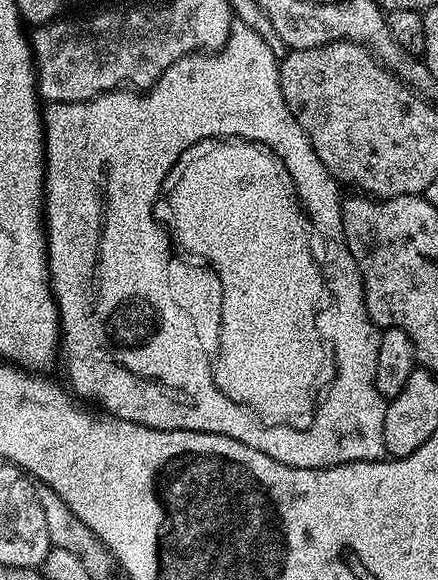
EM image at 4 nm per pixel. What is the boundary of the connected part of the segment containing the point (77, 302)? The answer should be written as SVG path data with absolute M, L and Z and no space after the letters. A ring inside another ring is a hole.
M237 24L229 33L228 42L215 55L189 55L178 59L147 91L136 92L131 88L121 87L111 89L109 93L100 93L97 97L91 97L88 101L49 104L43 110L42 120L44 123L44 216L48 238L48 275L52 283L52 295L56 298L56 306L60 312L62 361L68 364L69 382L67 381L67 384L81 398L89 397L90 400L97 401L97 403L92 403L95 403L103 412L109 413L119 421L138 421L141 425L151 429L185 429L199 433L226 435L230 439L238 439L238 443L246 443L246 447L254 447L254 451L262 451L262 455L270 455L270 459L274 459L278 463L289 465L295 469L329 469L342 463L379 461L385 456L384 428L386 427L388 401L381 395L374 383L374 371L378 367L381 330L373 323L366 311L362 275L354 263L354 255L350 255L350 247L344 238L342 207L340 206L342 189L336 178L330 175L330 171L326 171L322 159L318 159L306 131L302 131L302 127L294 119L290 107L286 107L286 99L282 95L282 87L280 86L280 61L260 35L244 24ZM213 137L242 137L246 141L254 141L258 145L271 149L278 159L282 159L282 163L292 180L292 185L296 189L296 198L299 199L300 206L304 209L304 216L308 218L309 226L314 230L315 236L317 233L320 236L321 243L324 244L324 254L321 252L318 260L324 274L327 296L329 298L332 296L330 353L335 358L336 376L323 394L322 400L317 404L313 421L305 429L269 427L254 419L253 414L246 411L243 405L239 403L228 405L226 400L221 398L222 394L218 392L218 387L212 383L211 364L206 363L196 355L194 343L187 332L181 329L180 313L170 303L168 285L164 285L164 256L170 252L170 238L158 224L154 212L160 196L160 188L162 183L167 181L168 172L172 170L174 163L191 145L197 145L200 141L210 141Z

